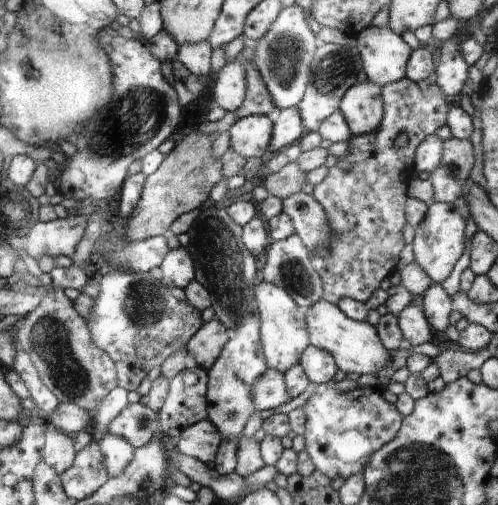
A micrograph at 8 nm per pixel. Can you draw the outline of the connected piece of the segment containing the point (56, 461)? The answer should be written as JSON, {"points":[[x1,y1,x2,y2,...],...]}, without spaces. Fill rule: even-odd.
{"points":[[50,426,47,434,44,463,48,467,52,466,60,476,64,476,70,467,76,464,76,457,78,456,76,449,76,441,71,435]]}

